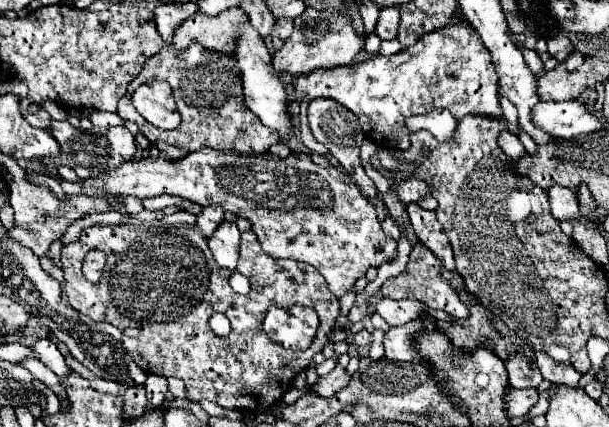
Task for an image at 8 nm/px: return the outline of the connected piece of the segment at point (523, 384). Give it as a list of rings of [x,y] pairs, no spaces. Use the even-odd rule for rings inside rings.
[[[516,353],[506,361],[508,369],[508,379],[510,385],[516,389],[526,389],[526,387],[538,387],[542,383],[542,373],[538,373],[538,367],[530,363],[522,353]]]

